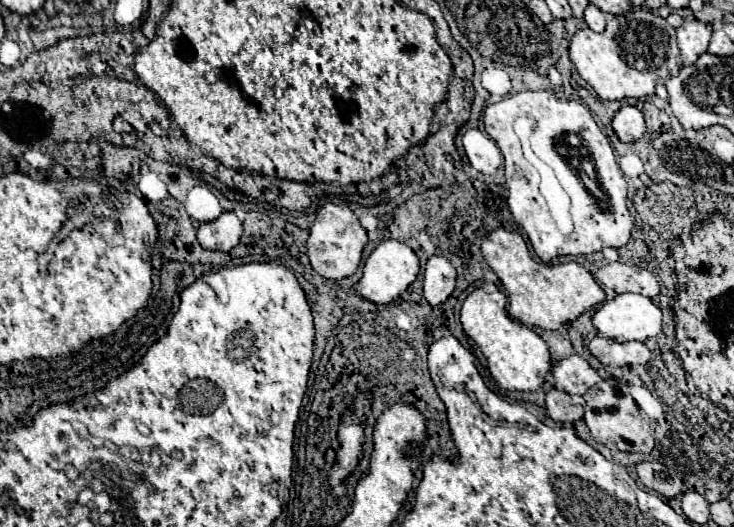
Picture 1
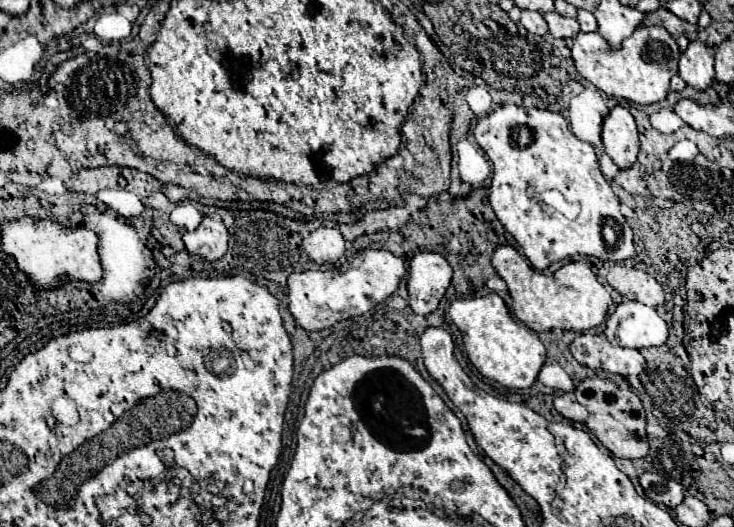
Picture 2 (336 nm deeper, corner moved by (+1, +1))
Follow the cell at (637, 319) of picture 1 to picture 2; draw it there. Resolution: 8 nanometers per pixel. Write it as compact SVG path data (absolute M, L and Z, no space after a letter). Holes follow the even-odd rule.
M624 300L606 320L604 334L614 346L660 346L668 338L668 326L654 308L642 302Z

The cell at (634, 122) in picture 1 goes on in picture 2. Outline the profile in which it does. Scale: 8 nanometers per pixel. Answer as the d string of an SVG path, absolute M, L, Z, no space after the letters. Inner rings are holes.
M616 106L604 118L602 142L604 142L606 154L614 160L614 164L618 168L622 168L622 170L630 168L636 162L638 130L636 130L634 116L626 108Z

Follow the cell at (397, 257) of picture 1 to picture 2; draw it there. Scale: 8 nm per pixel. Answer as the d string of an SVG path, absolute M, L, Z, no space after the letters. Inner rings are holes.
M360 250L332 270L298 272L288 276L288 300L294 320L306 330L330 328L340 320L360 316L392 296L406 274L402 258L388 250Z

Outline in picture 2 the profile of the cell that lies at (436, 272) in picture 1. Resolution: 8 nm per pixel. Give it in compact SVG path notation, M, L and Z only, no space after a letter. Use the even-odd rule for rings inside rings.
M436 252L416 254L410 262L408 298L416 314L430 314L438 308L452 278L452 266Z

